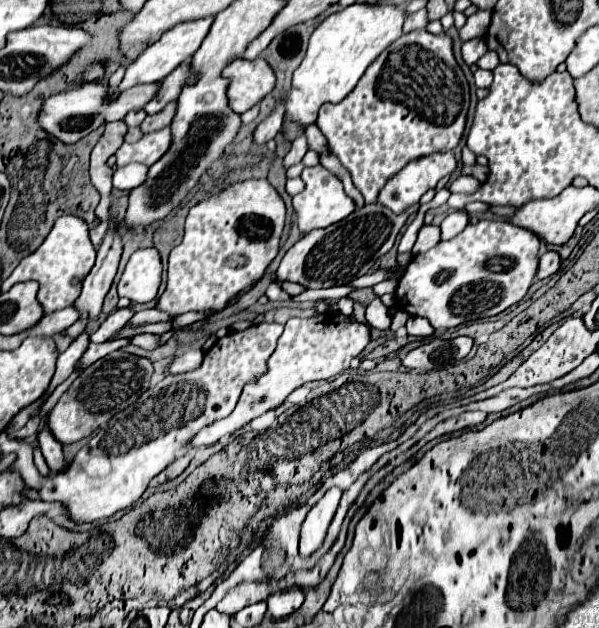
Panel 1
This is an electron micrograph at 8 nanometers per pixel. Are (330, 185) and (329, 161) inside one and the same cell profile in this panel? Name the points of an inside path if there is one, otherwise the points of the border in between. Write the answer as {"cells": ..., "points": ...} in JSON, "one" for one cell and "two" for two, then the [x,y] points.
{"cells":"two","points":[[320,164],[339,178],[345,193],[355,202],[356,208]]}

